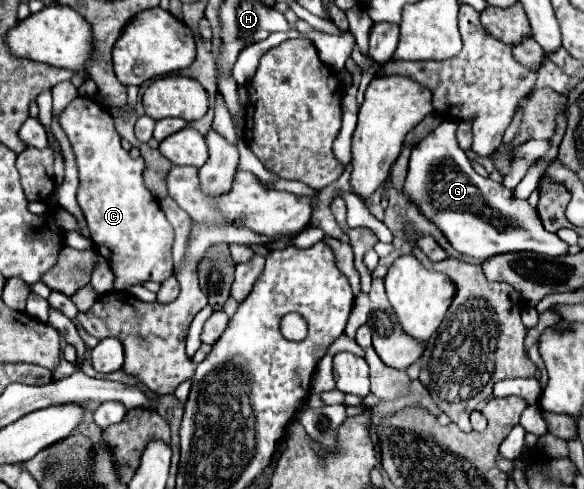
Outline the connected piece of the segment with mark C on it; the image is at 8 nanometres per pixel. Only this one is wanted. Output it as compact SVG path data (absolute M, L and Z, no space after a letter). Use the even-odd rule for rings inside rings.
M76 97L58 115L58 123L72 145L78 165L78 205L84 211L98 253L108 259L116 277L114 289L126 291L132 285L146 281L162 283L168 279L174 273L174 229L144 185L144 159L132 159L130 153L122 149L110 111L96 99Z

